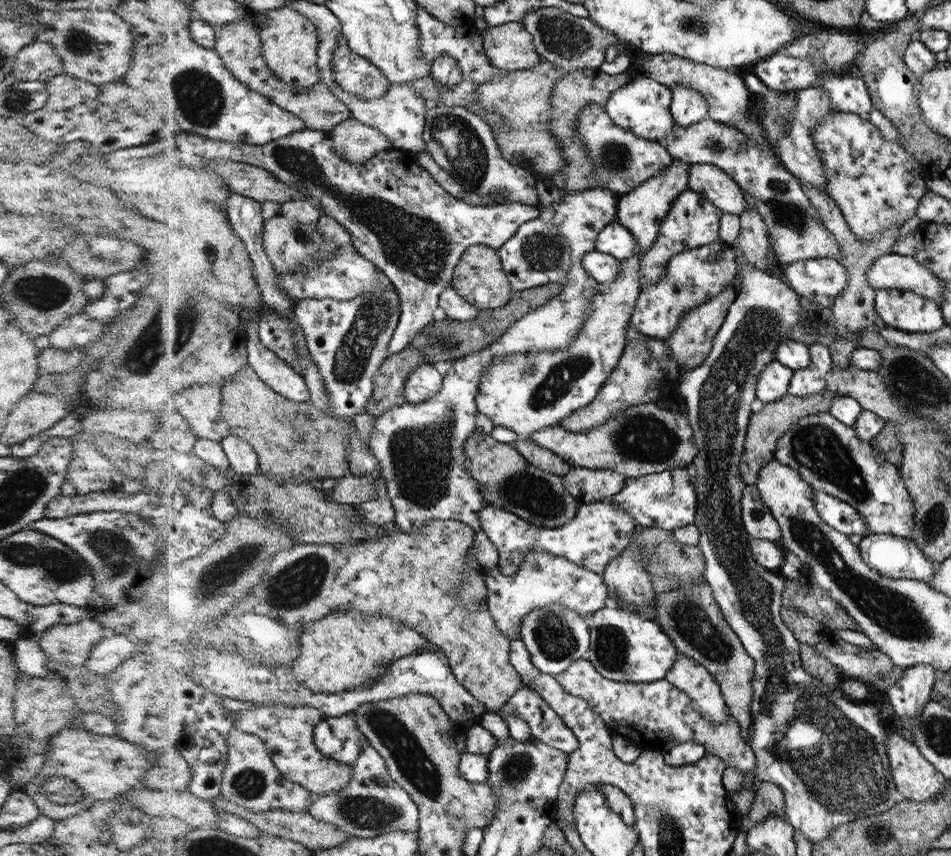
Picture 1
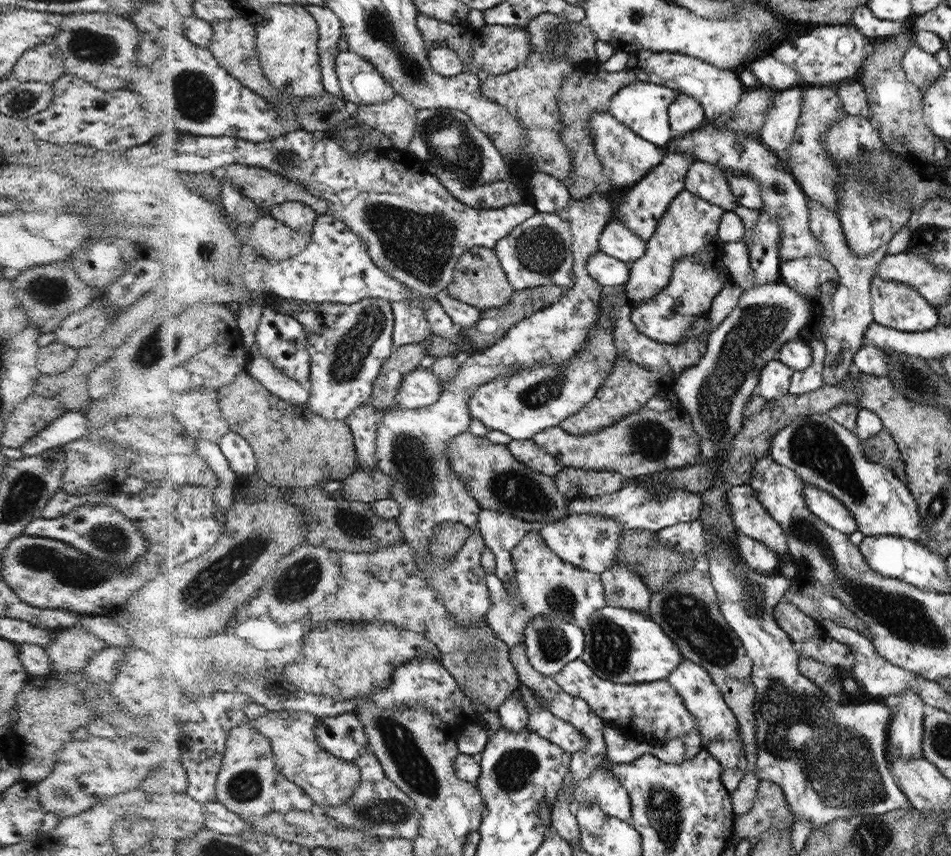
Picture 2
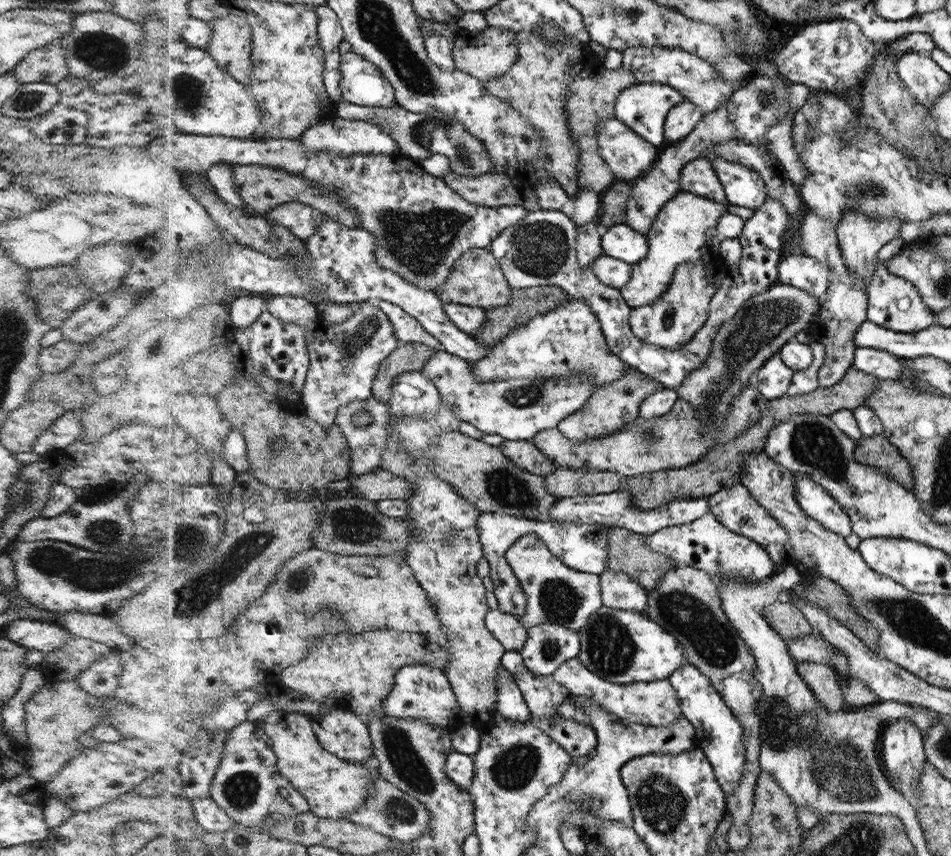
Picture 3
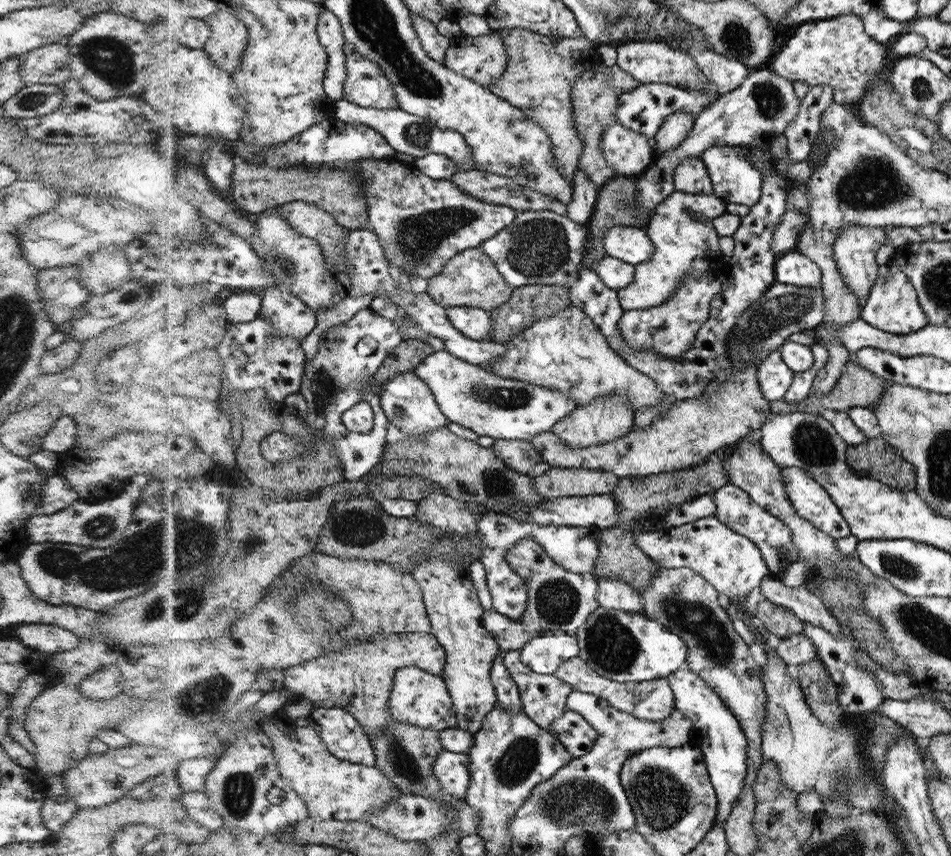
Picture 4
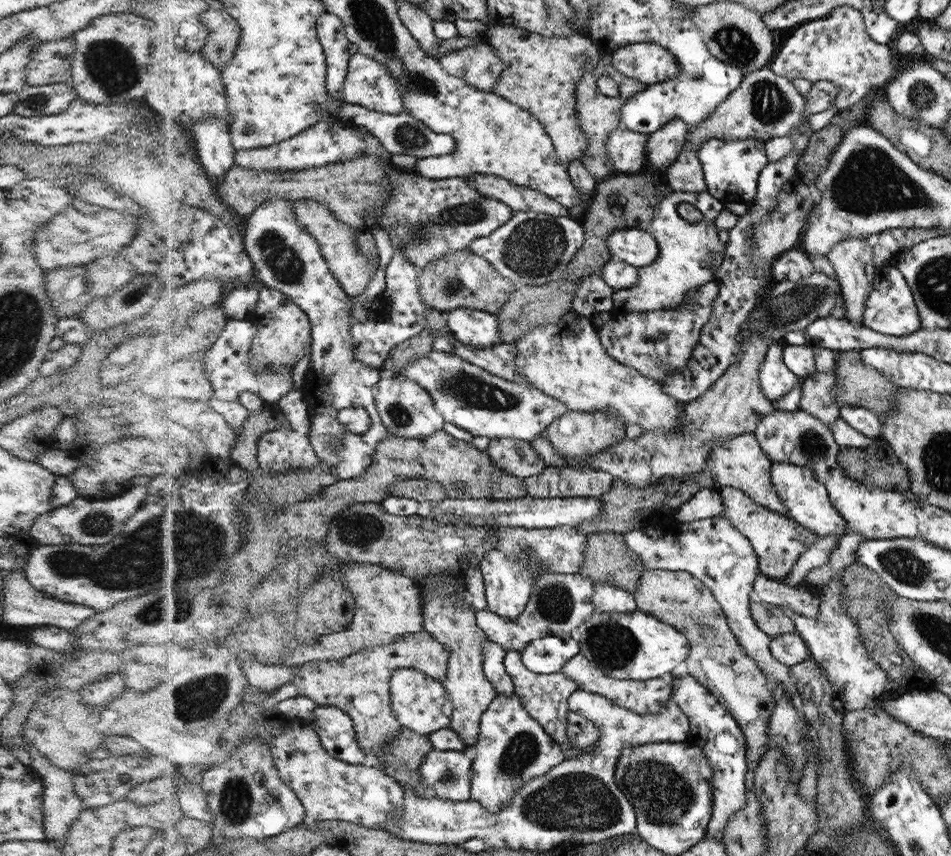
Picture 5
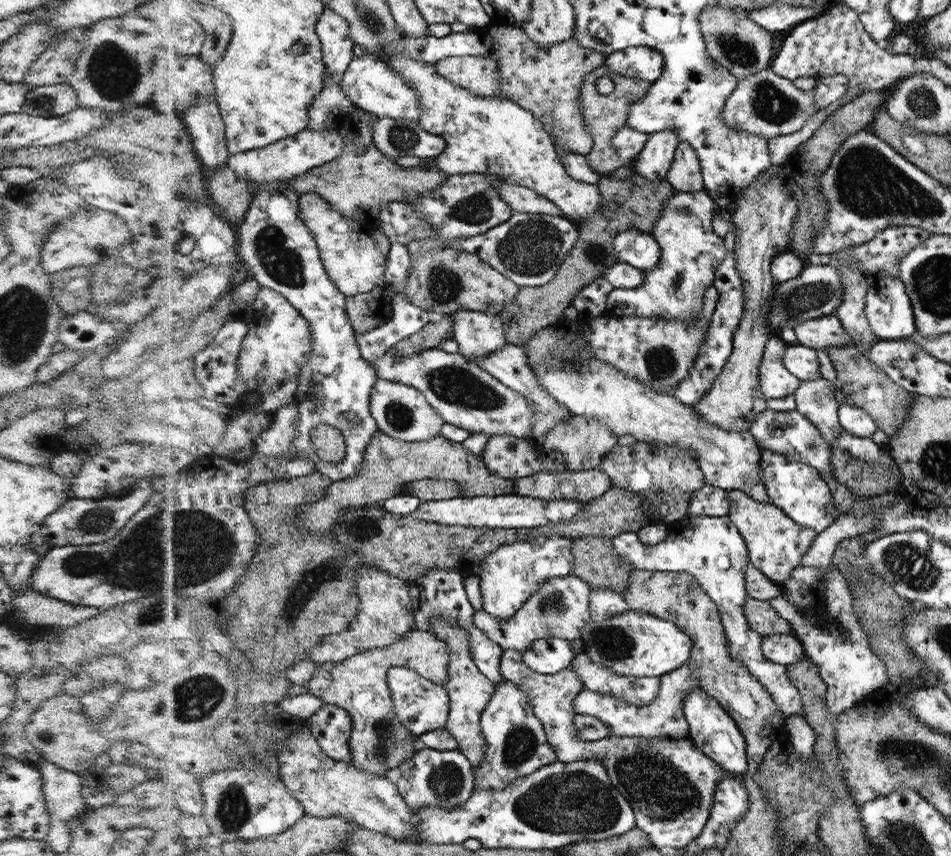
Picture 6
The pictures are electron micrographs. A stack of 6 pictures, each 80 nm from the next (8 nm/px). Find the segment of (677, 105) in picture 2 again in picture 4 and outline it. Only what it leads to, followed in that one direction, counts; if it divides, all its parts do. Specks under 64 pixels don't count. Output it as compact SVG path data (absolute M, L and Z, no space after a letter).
M675 113L667 118L655 134L655 142L652 143L656 158L669 150L675 150L688 136L694 128L696 122L695 115L692 113Z

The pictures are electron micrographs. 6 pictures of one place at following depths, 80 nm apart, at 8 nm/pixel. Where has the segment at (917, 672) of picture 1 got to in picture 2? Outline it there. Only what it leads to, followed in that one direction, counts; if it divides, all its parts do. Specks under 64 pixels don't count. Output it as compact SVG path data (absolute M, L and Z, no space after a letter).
M907 690L890 700L894 715L888 729L888 744L892 752L901 758L923 756L923 713L924 703L917 692Z

